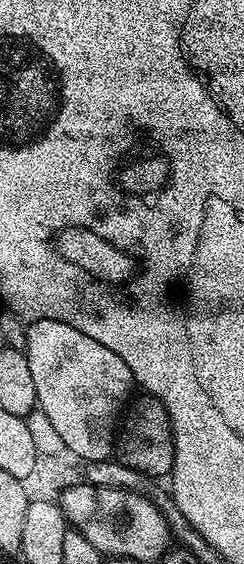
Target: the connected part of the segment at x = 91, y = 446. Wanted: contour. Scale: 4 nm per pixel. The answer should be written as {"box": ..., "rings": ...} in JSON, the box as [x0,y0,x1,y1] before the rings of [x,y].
{"box":[25,319,133,463],"rings":[[[41,319],[27,325],[25,352],[33,383],[37,386],[37,409],[49,417],[61,435],[66,452],[83,463],[110,458],[117,445],[117,422],[133,390],[133,378],[129,367],[125,367],[125,359],[121,359],[121,355],[113,355],[109,347],[101,347],[97,339],[89,339],[89,335],[77,331],[77,327],[69,327],[69,323],[61,323],[57,319]]]}

